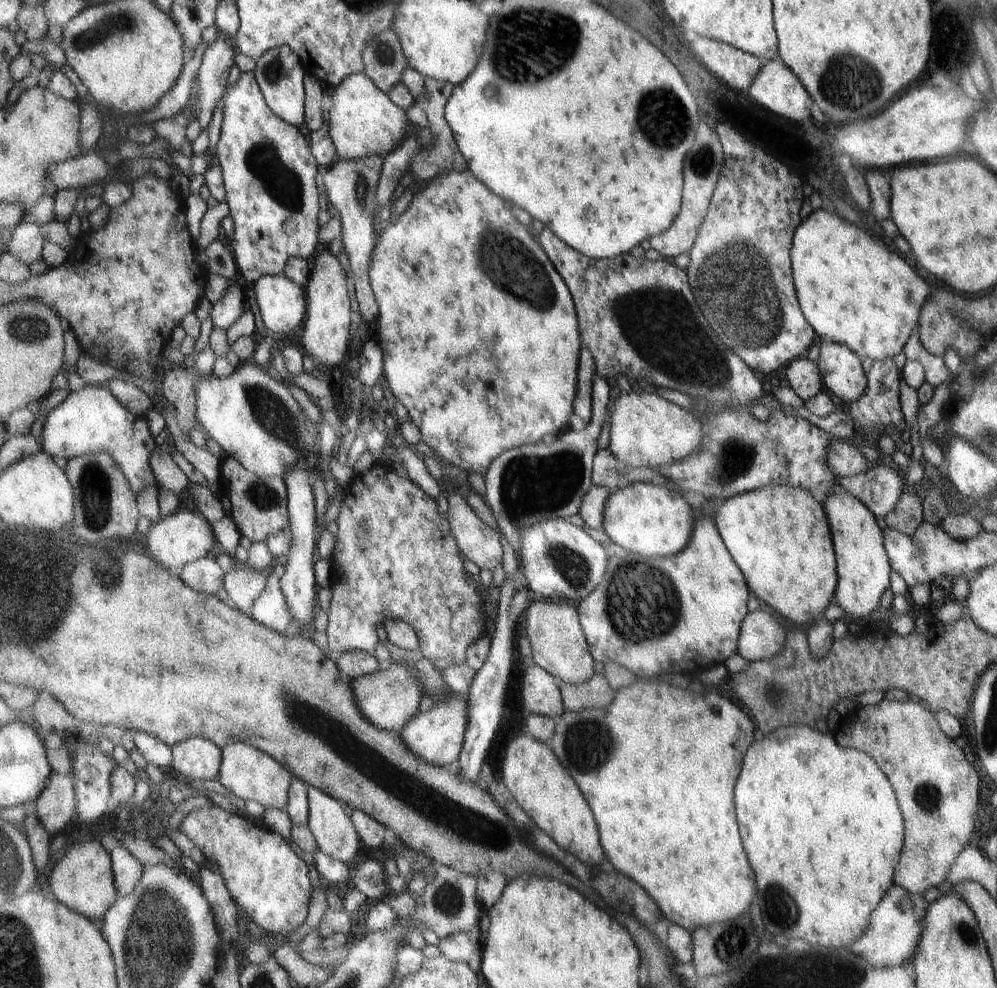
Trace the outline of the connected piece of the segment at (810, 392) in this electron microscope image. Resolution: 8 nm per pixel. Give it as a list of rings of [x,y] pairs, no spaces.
[[[806,356],[795,359],[788,365],[786,380],[790,388],[803,401],[816,397],[816,394],[823,388],[817,365]]]

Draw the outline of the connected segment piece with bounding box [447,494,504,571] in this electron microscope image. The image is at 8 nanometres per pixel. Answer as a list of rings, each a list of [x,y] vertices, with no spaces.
[[[462,494],[450,495],[448,499],[451,534],[465,557],[483,570],[494,571],[503,565],[504,542],[500,530],[486,524]]]

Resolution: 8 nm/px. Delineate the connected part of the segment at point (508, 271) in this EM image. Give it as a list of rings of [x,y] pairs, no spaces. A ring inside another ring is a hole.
[[[467,169],[466,171],[454,170],[444,173],[439,178],[430,181],[423,192],[414,196],[409,209],[399,219],[390,220],[385,230],[382,230],[382,233],[377,236],[369,274],[381,309],[375,340],[380,344],[385,356],[383,380],[388,382],[395,396],[404,404],[412,422],[422,430],[426,445],[434,449],[442,460],[468,471],[469,474],[476,472],[486,477],[492,464],[506,450],[539,444],[543,440],[550,440],[560,434],[570,434],[568,422],[570,422],[570,416],[575,412],[580,354],[584,350],[579,313],[573,293],[562,274],[558,272],[557,266],[553,264],[549,254],[546,253],[539,240],[532,236],[532,232],[516,217],[516,214],[510,209],[509,203],[493,192],[488,185],[483,184],[474,172]],[[454,246],[464,252],[462,262],[450,260],[450,256],[452,256],[450,248],[454,248]]]

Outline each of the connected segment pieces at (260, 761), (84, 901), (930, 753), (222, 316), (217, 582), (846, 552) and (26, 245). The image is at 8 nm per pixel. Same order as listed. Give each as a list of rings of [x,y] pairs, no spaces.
[[[239,741],[223,750],[223,764],[218,778],[226,789],[244,800],[254,800],[266,808],[288,811],[289,795],[296,777],[285,765],[275,760],[269,753]]]
[[[96,840],[82,842],[82,844],[72,846],[68,852],[68,858],[54,868],[50,882],[52,882],[52,888],[58,896],[58,900],[62,900],[65,906],[74,908],[76,912],[82,912],[84,916],[101,924],[120,899],[112,866],[114,866],[112,856],[100,842],[96,842]]]
[[[915,699],[910,702],[894,702],[884,700],[875,706],[864,706],[860,707],[852,712],[845,722],[841,725],[839,730],[835,733],[837,744],[841,746],[842,749],[856,749],[858,752],[865,753],[868,757],[874,760],[874,763],[884,772],[884,776],[888,778],[888,782],[892,784],[894,788],[894,794],[896,794],[896,802],[898,802],[898,807],[901,816],[904,818],[904,837],[903,837],[903,852],[901,853],[901,858],[899,859],[899,864],[895,869],[893,875],[893,883],[904,888],[907,892],[913,893],[914,895],[924,896],[926,890],[931,887],[937,887],[942,885],[956,859],[956,856],[969,844],[970,836],[974,831],[974,822],[976,816],[978,816],[978,788],[980,788],[980,782],[978,782],[978,772],[970,764],[963,752],[952,739],[948,738],[942,733],[939,728],[937,721],[935,720],[932,712],[926,710],[926,707]]]
[[[233,282],[230,286],[228,295],[221,303],[214,307],[212,317],[214,327],[230,330],[234,324],[242,318],[242,315],[247,312],[244,306],[244,290],[240,284]]]
[[[205,557],[184,568],[180,578],[195,592],[216,595],[225,589],[226,576],[227,573],[216,559]]]
[[[836,486],[830,495],[821,497],[821,500],[836,556],[837,586],[833,600],[852,620],[866,618],[880,610],[881,596],[890,587],[890,573],[893,571],[883,546],[882,530],[870,510],[843,487]]]
[[[24,221],[24,224],[12,232],[12,242],[9,244],[8,252],[30,268],[43,260],[42,252],[47,240],[42,234],[42,226],[44,224]]]

